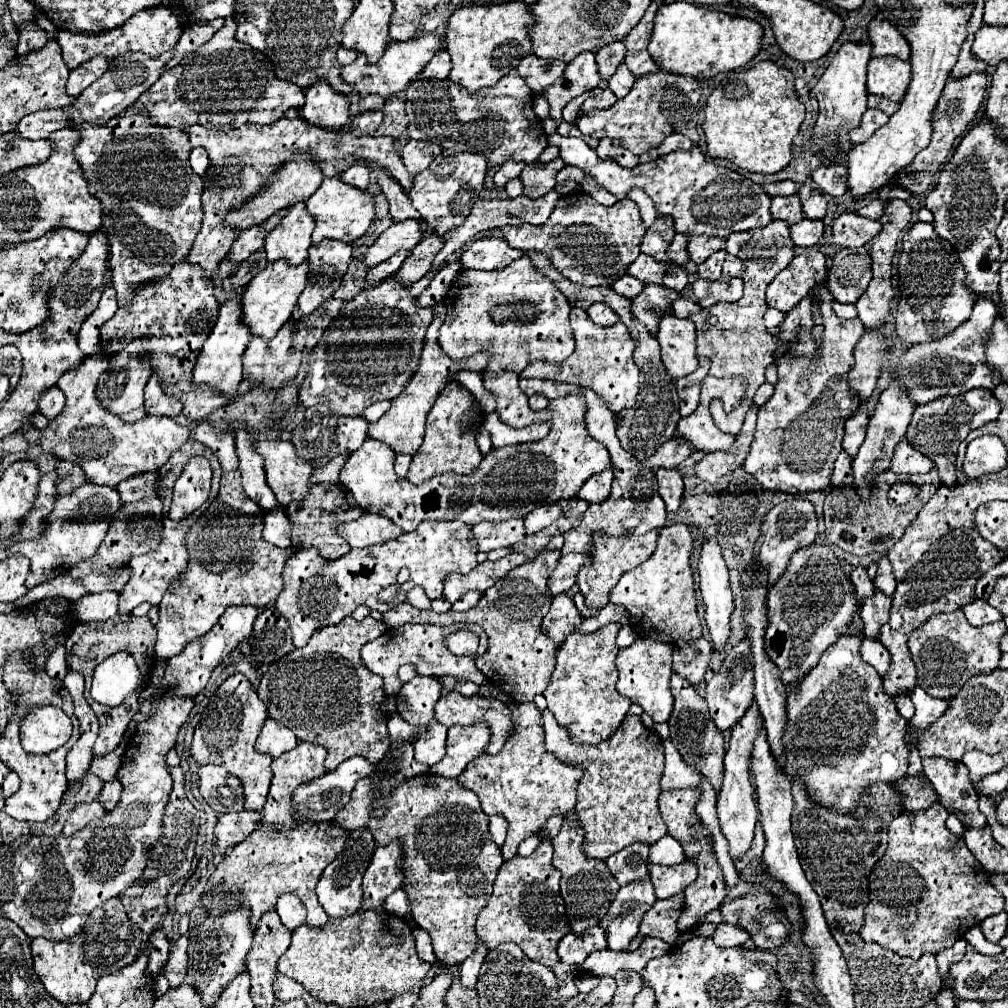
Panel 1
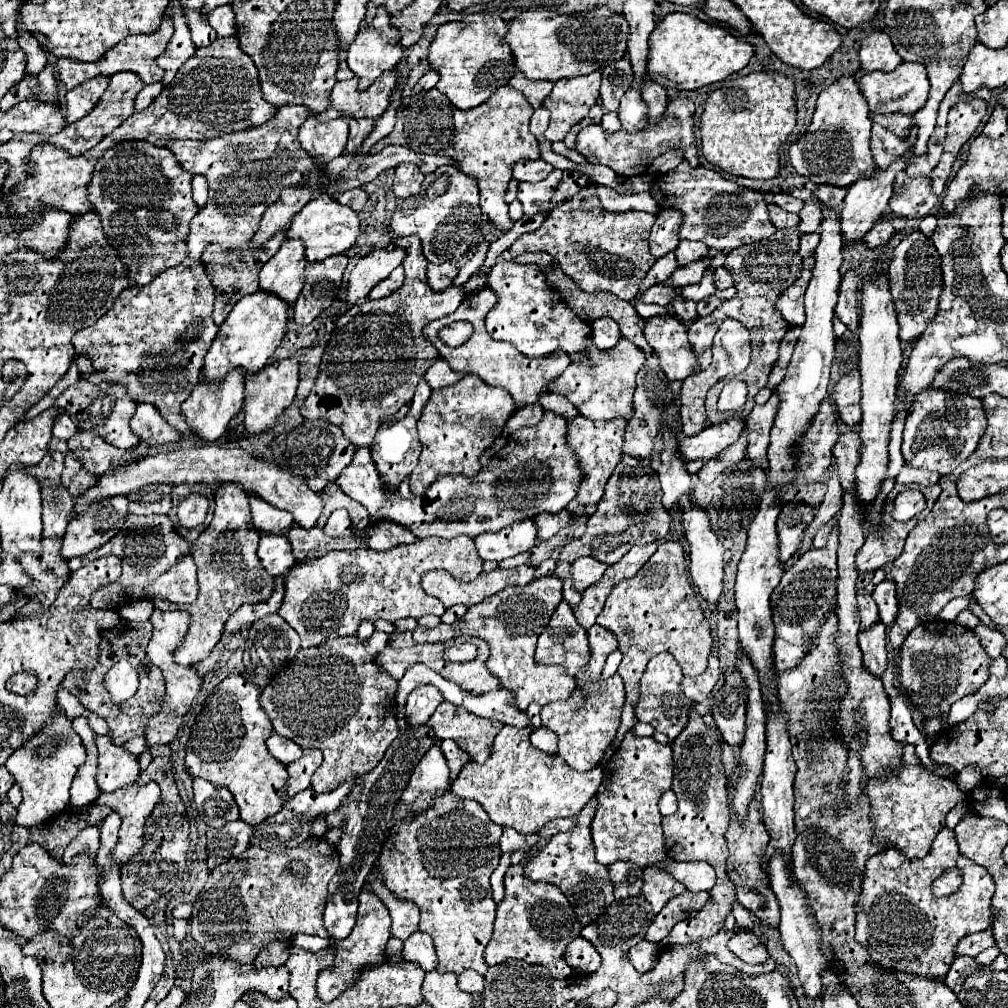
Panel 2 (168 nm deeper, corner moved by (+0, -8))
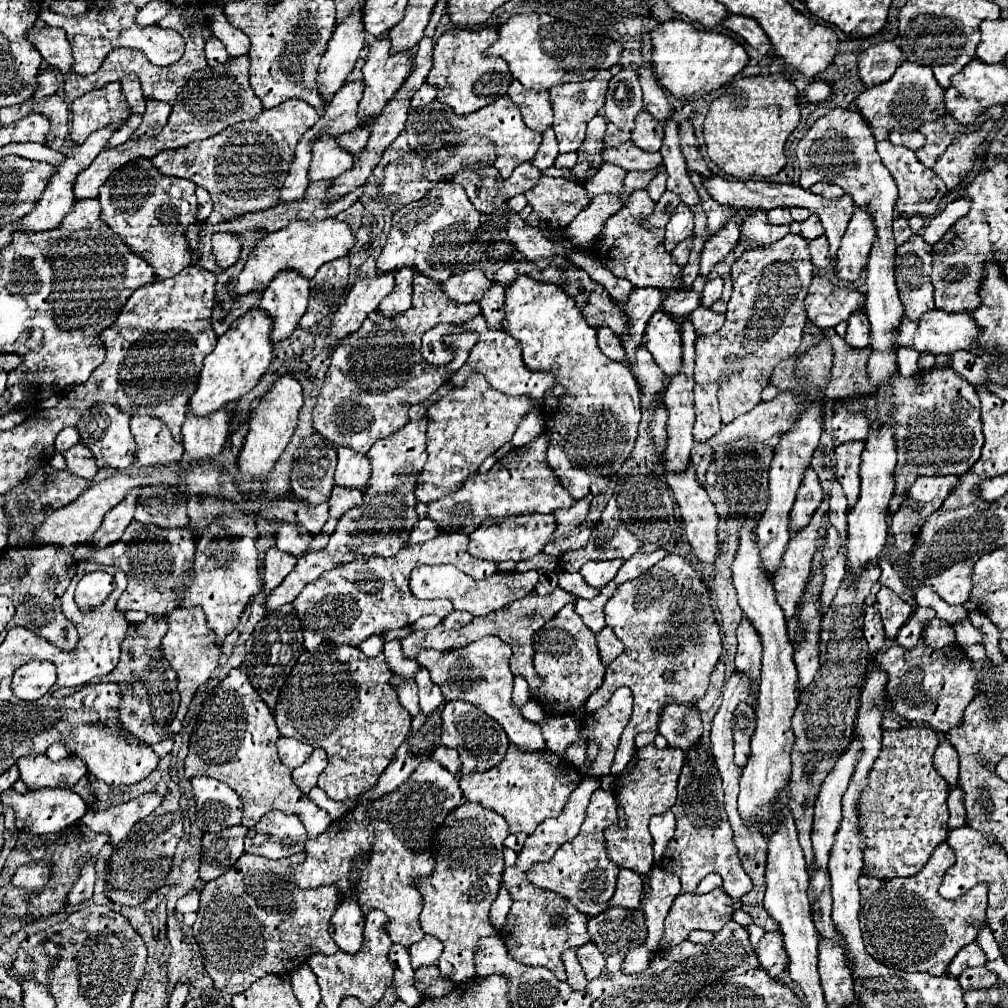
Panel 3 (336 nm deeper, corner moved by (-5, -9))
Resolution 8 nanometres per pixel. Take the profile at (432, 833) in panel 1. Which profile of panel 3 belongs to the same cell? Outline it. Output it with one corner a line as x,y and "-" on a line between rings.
465,802
455,808
441,826
441,850
435,854
435,872
429,878
419,880
419,892
425,898
419,924
423,926
423,932
437,936
443,942
443,954
437,968
457,984
475,976
475,942
495,934
495,928
489,922
489,908
501,888
503,840
507,836
509,826
503,816
475,802

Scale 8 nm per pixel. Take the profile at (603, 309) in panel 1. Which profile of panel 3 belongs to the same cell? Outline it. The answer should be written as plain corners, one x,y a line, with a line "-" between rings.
607,328
597,330
597,340
599,340
601,352
603,352
607,358
611,358
611,360
615,360
615,362
625,362
623,346
619,346
619,338
617,338
611,330
607,330

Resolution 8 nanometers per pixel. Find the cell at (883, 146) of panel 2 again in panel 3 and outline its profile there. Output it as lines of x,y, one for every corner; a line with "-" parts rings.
881,140
877,142
877,152
881,156
883,166
891,172
891,176
895,178
895,184
899,188
899,198
897,198
897,210
905,216
929,216
935,214
939,202
943,200
947,188
943,186
943,180
929,168
925,168
917,158
915,152
911,150
903,150
901,146
891,144
889,140

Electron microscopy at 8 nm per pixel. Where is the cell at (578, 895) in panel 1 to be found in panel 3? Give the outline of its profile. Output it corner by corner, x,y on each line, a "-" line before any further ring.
597,788
591,794
587,812
585,812
585,822
579,830
579,834
565,842
555,856
551,858
549,864
537,864
531,868
527,874
529,882
533,882
539,888
551,890
567,898
573,906
577,906
579,912
587,916
597,916
609,908
609,900
615,892
615,882
619,874
619,866
609,860
607,850
605,850
605,834
603,830
611,824
617,822
617,800
613,792
605,792

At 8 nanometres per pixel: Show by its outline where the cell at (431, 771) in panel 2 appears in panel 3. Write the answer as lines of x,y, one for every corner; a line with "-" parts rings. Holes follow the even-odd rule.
425,760
409,776
409,780
403,782
403,786
381,796
373,804
357,804
353,810
333,820
321,836
307,840
307,858
293,874
295,884
299,888
333,884
343,898
349,898
355,890
361,912
367,914
375,908
383,910
387,914
385,928
391,940
409,948
425,936
417,920
423,908
423,896
417,890
417,880
427,878
435,870
431,850
435,830
443,824
445,816
461,804
463,794
457,776
443,770
437,762
-
359,854
367,854
367,862
359,870
359,882
353,884
349,872

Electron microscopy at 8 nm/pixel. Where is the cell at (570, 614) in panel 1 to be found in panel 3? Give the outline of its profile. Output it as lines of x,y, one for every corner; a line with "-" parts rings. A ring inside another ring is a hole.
573,604
563,606
557,612
557,616
551,618
551,622
547,622
535,634
533,648
535,648
533,666
535,666
535,672
543,680
543,686
541,686
541,692
535,692
535,694
531,692
531,698
535,698
541,704
545,716
573,714
573,710
577,710
577,706
585,704
587,698
595,690
599,690
599,686
603,684
605,666
601,664
601,658
597,652
595,634
579,618
-
551,704
565,704
571,708
551,708

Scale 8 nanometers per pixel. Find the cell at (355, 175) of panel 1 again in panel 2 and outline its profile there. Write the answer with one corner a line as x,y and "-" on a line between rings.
354,187
354,189
348,189
348,191
344,191
344,193
338,195
338,203
350,205
356,211
362,211
364,205
366,205
366,201
368,201
368,193
362,187

